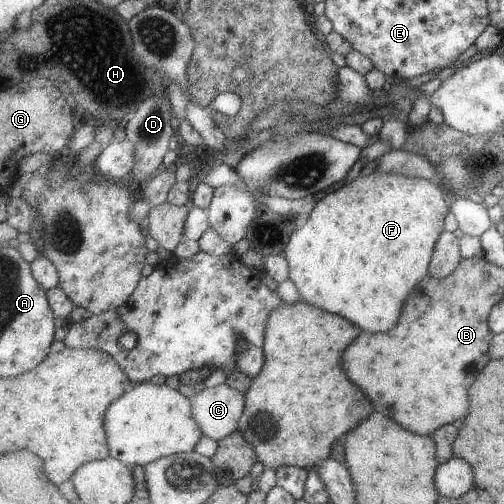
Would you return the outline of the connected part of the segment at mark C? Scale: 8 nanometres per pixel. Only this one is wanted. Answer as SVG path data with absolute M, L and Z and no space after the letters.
M223 383L203 389L192 398L192 407L204 434L219 442L239 430L246 409L246 394Z

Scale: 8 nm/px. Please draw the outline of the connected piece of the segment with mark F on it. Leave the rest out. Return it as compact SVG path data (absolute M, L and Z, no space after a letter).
M377 170L369 175L357 177L350 184L327 194L322 200L318 201L310 214L306 216L305 226L302 225L293 232L287 250L283 253L290 264L290 279L297 285L303 301L327 310L327 312L341 314L341 316L349 318L351 322L355 322L363 330L389 332L391 328L397 326L399 316L401 316L401 312L403 312L406 305L406 300L410 297L414 288L430 274L430 264L434 257L434 250L443 231L445 231L445 218L447 218L449 211L445 192L443 192L443 188L439 186L437 180L408 177L397 173L382 173Z

